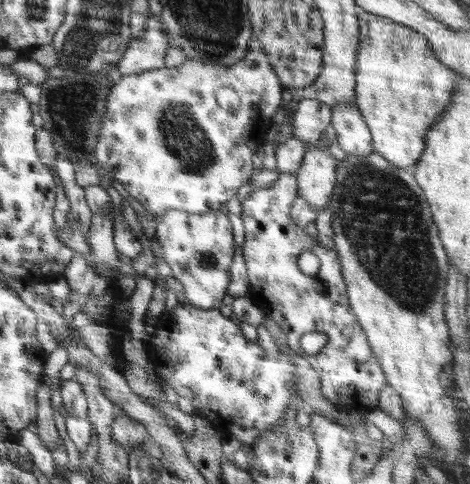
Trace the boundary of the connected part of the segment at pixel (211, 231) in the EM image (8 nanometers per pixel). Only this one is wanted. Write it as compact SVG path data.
M172 209L153 215L157 224L153 239L161 244L161 257L172 269L172 277L184 286L188 303L203 310L219 309L227 295L236 247L228 215L220 209L202 214Z

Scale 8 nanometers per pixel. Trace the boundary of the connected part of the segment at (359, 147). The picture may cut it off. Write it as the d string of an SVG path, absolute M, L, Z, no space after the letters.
M343 104L332 108L333 115L331 124L336 130L338 146L346 154L356 156L368 156L373 152L371 132L369 131L364 117L355 104Z

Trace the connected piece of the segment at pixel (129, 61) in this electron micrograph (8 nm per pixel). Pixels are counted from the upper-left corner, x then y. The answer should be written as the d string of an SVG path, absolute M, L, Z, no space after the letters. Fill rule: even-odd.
M147 17L143 37L133 38L117 62L118 78L165 68L164 56L170 46L164 30L164 23L159 17Z

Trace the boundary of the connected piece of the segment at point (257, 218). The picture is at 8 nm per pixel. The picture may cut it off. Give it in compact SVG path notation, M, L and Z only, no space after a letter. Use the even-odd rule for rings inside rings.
M280 172L278 180L268 188L262 189L254 189L248 198L241 202L242 207L242 214L240 214L241 219L244 223L244 232L245 232L245 241L244 244L241 246L244 255L244 262L246 262L246 270L247 270L247 278L249 282L249 293L248 298L254 301L254 303L262 310L262 312L272 319L275 324L278 324L278 327L282 330L282 333L286 335L288 347L294 351L296 354L303 356L308 360L308 362L312 365L312 368L316 371L318 375L320 384L321 384L321 393L322 397L325 400L328 400L328 403L332 404L332 406L338 408L338 411L365 411L368 410L369 407L376 407L378 406L378 400L381 393L381 390L387 384L384 372L380 368L377 359L373 356L372 350L370 349L368 340L362 331L360 323L358 322L358 318L354 315L352 308L350 307L349 300L347 298L347 289L345 281L343 280L340 268L340 259L338 256L338 249L334 247L323 247L319 244L316 236L310 236L303 227L294 224L294 221L291 219L290 216L290 209L293 205L294 200L297 197L297 178L295 174L288 174L287 172ZM302 252L312 252L314 256L318 256L320 259L320 268L317 274L314 276L306 276L300 271L298 267L298 256L302 254ZM316 332L316 333L324 333L328 337L327 344L318 352L316 355L307 355L304 350L301 348L300 339L305 334Z

